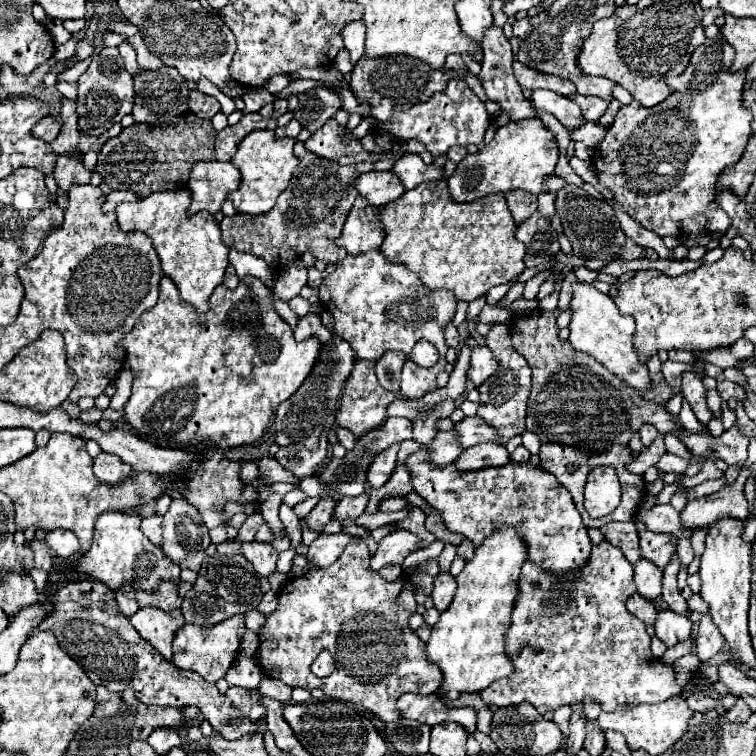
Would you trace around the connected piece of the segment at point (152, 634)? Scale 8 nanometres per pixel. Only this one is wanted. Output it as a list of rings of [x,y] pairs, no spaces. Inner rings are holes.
[[[143,607],[135,615],[131,615],[129,621],[139,631],[139,635],[163,655],[163,659],[171,661],[173,635],[185,623],[179,609],[163,611],[155,607]]]

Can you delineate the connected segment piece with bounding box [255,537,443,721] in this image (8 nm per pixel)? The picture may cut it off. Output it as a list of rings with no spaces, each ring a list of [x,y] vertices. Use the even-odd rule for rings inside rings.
[[[355,537],[331,567],[313,569],[305,577],[291,579],[279,591],[277,609],[265,617],[263,627],[257,631],[259,645],[255,651],[255,663],[261,667],[265,677],[279,679],[293,689],[303,687],[313,691],[313,687],[321,687],[329,697],[361,705],[373,711],[381,721],[399,721],[403,717],[395,703],[401,695],[433,695],[439,691],[443,681],[439,667],[427,659],[425,643],[407,625],[417,607],[413,595],[415,587],[409,583],[407,575],[401,575],[397,581],[389,583],[381,579],[379,573],[371,573],[367,543],[363,537]],[[323,649],[335,657],[335,671],[327,679],[319,679],[311,673],[311,663]]]

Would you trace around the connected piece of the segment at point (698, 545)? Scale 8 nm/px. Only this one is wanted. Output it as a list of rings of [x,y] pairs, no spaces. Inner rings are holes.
[[[695,529],[695,531],[693,531],[693,537],[691,537],[691,547],[693,547],[695,557],[701,557],[703,549],[705,549],[705,533],[707,533],[707,529]]]

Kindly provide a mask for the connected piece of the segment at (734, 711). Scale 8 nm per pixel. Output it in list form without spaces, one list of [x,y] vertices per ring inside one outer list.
[[[739,697],[736,704],[724,715],[720,716],[729,721],[745,721],[751,716],[751,710],[747,707],[746,702]]]

